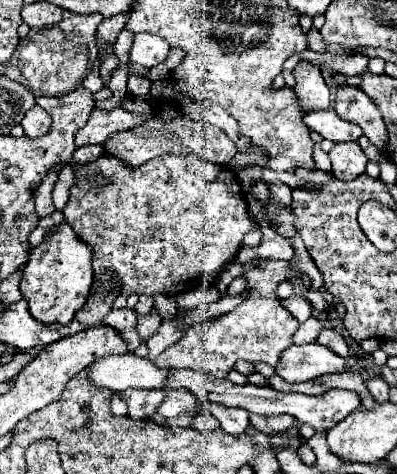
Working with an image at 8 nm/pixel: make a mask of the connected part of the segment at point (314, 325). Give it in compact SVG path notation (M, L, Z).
M310 316L306 322L300 324L300 328L294 334L294 344L308 344L318 338L318 332L322 330L322 324L318 318Z

